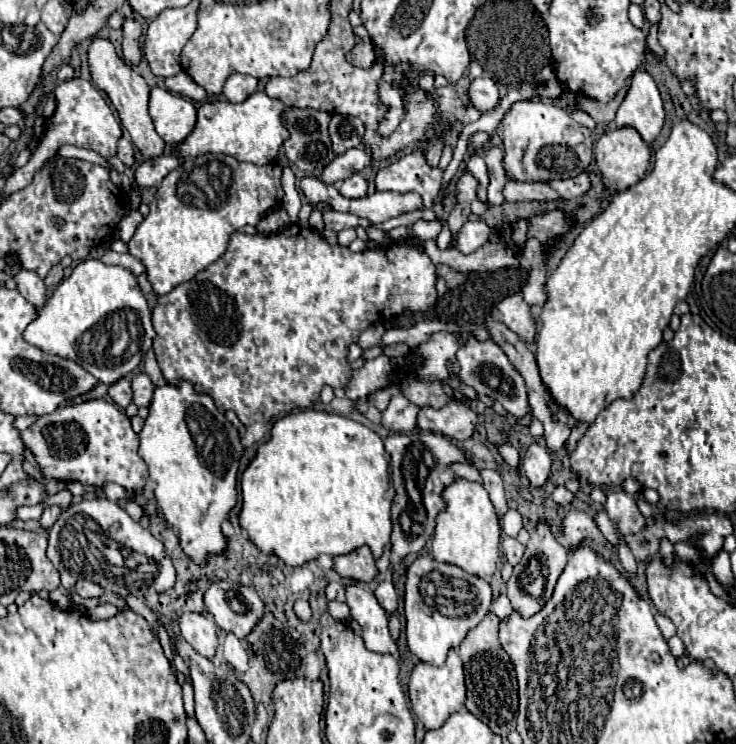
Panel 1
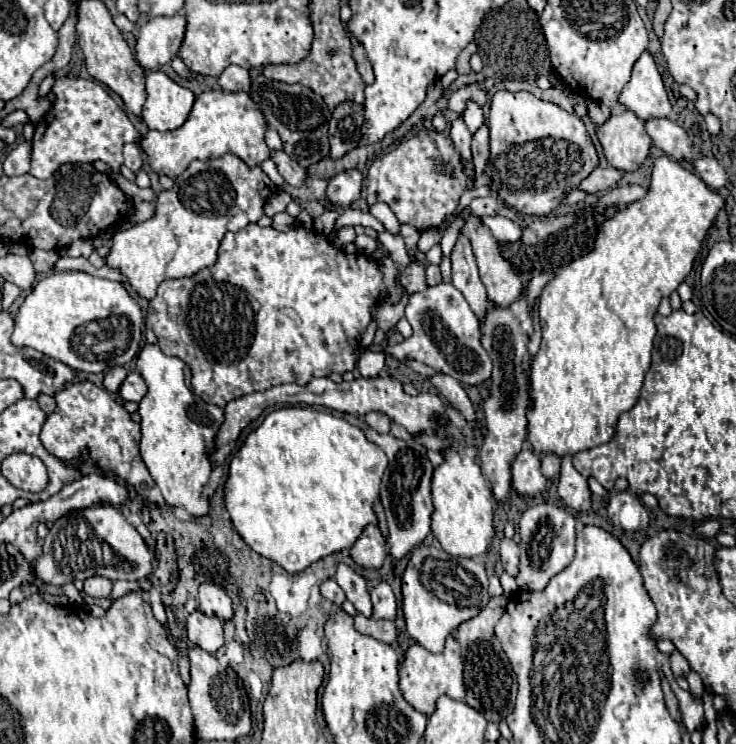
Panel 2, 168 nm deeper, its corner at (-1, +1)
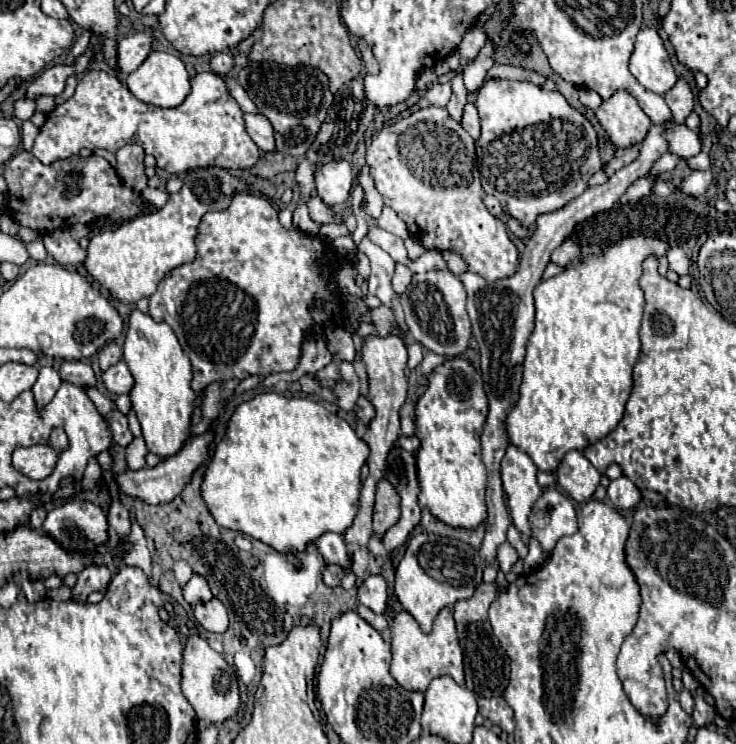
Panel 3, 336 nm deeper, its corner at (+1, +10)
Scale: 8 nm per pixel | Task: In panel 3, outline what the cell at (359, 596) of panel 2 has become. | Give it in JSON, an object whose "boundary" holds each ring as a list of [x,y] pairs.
{"boundary":[[[323,532],[317,540],[315,546],[319,554],[329,562],[329,564],[341,564],[343,568],[351,568],[351,558],[347,554],[345,542],[341,534],[335,532]]]}

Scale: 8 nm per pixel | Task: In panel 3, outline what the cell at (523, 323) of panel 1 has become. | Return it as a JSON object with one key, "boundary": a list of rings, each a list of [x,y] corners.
{"boundary":[[[419,108],[407,118],[385,126],[367,148],[367,164],[385,204],[397,212],[423,248],[457,252],[469,272],[489,282],[515,274],[519,252],[505,224],[483,204],[485,192],[475,166],[475,140],[445,108]]]}

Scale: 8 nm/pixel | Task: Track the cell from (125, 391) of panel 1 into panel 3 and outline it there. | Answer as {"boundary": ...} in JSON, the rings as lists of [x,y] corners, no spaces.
{"boundary":[[[113,340],[113,342],[107,342],[107,344],[99,350],[99,364],[101,364],[101,370],[105,370],[105,368],[117,364],[117,362],[121,360],[121,356],[123,356],[121,344],[115,342],[115,340]]]}

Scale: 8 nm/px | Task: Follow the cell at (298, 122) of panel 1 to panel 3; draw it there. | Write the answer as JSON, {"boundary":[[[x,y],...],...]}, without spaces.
{"boundary":[[[249,62],[245,68],[239,70],[237,80],[245,88],[249,98],[255,102],[259,112],[265,114],[269,118],[269,122],[273,124],[277,152],[281,152],[285,156],[293,156],[293,158],[303,156],[309,150],[309,144],[313,142],[313,138],[317,136],[319,126],[325,120],[327,108],[333,102],[333,94],[329,90],[327,76],[319,68],[313,68],[313,66],[283,66],[277,62]]]}

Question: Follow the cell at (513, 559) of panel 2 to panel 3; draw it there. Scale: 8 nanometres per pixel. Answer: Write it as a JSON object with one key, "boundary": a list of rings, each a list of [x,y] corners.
{"boundary":[[[509,542],[501,544],[501,548],[497,550],[497,562],[499,562],[499,568],[501,568],[505,574],[511,570],[511,566],[513,566],[517,560],[519,560],[519,556],[517,556],[515,548],[513,548]]]}

